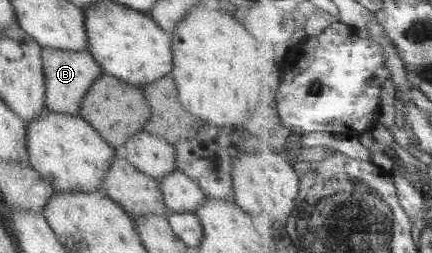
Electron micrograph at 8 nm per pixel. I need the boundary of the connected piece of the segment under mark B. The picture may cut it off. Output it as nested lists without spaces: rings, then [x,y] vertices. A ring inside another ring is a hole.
[[[43,47],[40,49],[40,58],[45,76],[45,107],[49,111],[78,115],[79,103],[89,85],[101,75],[99,64],[89,52],[71,51],[69,49],[53,49]]]

